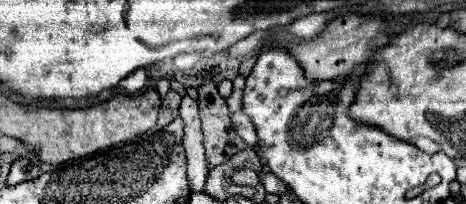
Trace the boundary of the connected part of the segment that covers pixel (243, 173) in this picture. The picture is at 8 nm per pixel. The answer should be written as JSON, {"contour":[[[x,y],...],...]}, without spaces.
{"contour":[[[236,168],[232,170],[230,178],[234,184],[242,184],[242,186],[256,186],[260,182],[258,174],[252,168]]]}

